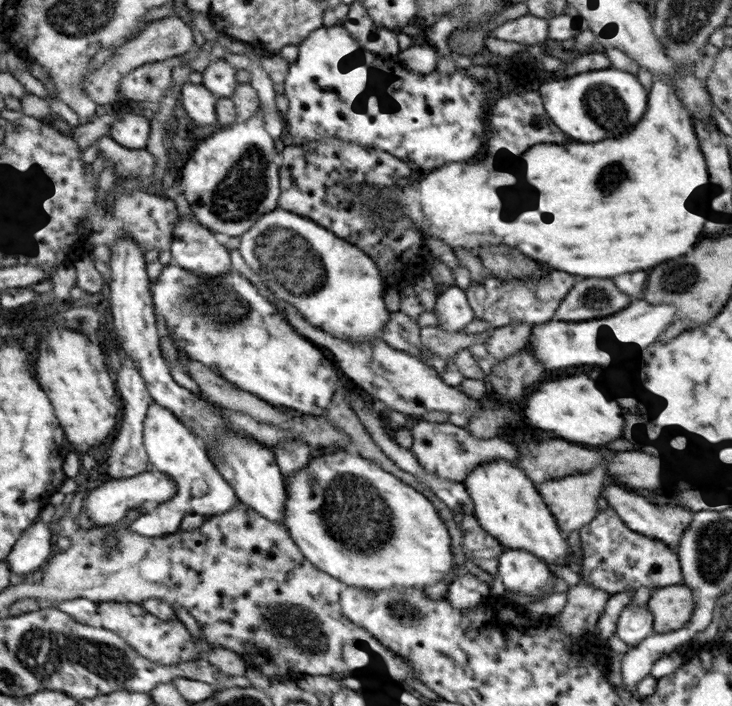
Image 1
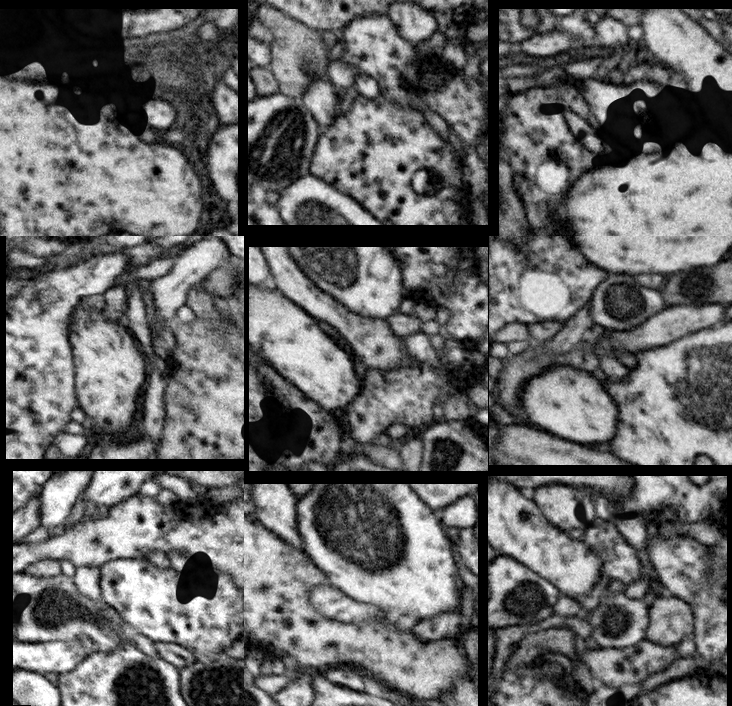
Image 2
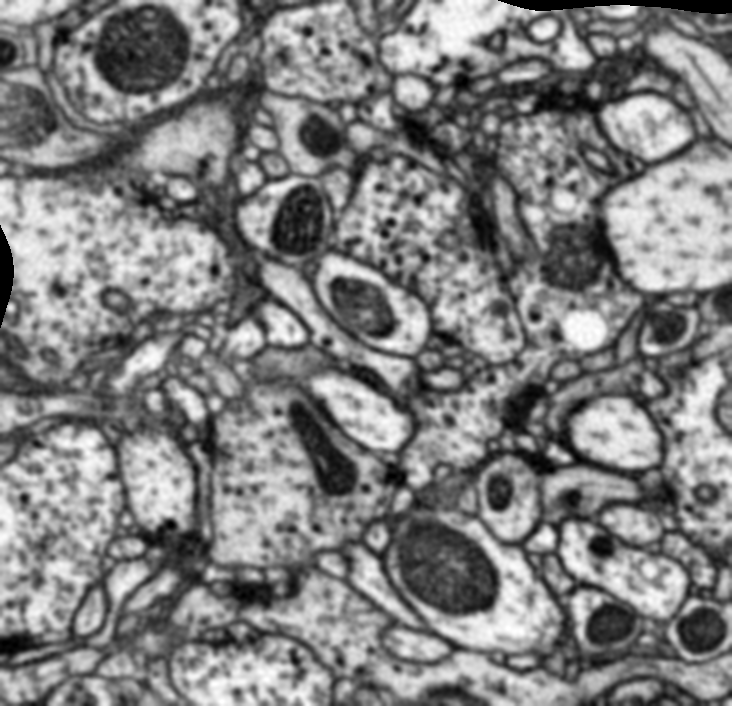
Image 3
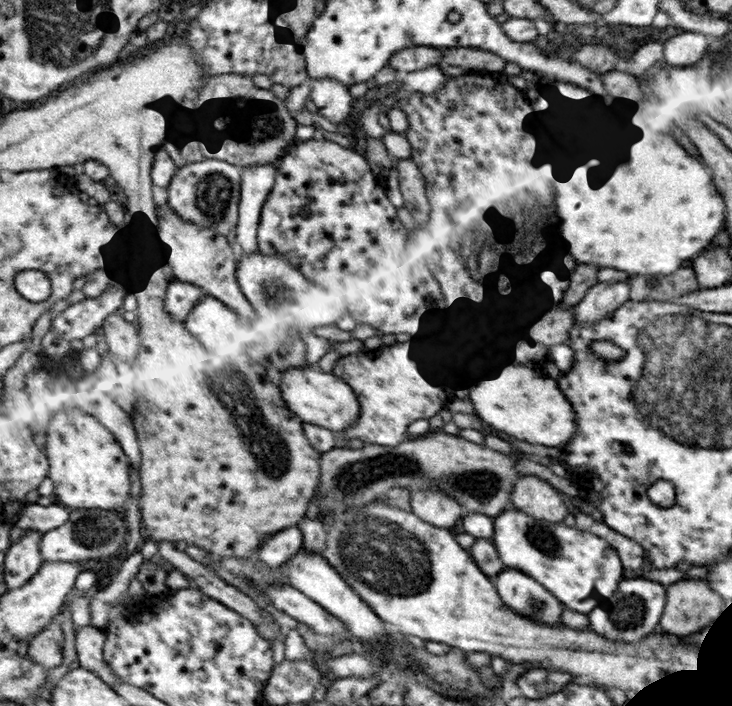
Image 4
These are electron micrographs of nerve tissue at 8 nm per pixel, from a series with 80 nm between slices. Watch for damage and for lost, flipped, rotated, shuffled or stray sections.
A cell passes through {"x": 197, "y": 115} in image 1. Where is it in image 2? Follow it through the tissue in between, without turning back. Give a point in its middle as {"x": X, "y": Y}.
{"x": 229, "y": 103}

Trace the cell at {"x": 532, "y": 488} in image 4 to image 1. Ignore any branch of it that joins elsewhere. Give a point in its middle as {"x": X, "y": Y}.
{"x": 573, "y": 500}

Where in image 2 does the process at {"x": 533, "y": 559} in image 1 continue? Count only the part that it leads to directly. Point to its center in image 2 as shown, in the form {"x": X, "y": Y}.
{"x": 518, "y": 596}

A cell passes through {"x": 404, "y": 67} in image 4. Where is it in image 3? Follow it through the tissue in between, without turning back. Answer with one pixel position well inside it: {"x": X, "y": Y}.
{"x": 526, "y": 71}

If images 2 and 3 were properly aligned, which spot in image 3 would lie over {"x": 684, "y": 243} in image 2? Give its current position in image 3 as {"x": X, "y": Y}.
{"x": 714, "y": 259}

